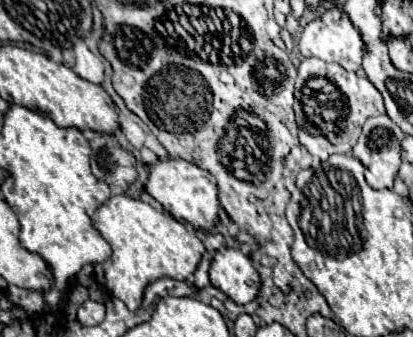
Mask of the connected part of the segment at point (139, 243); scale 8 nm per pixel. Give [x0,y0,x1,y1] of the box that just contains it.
[93,194,205,310]

